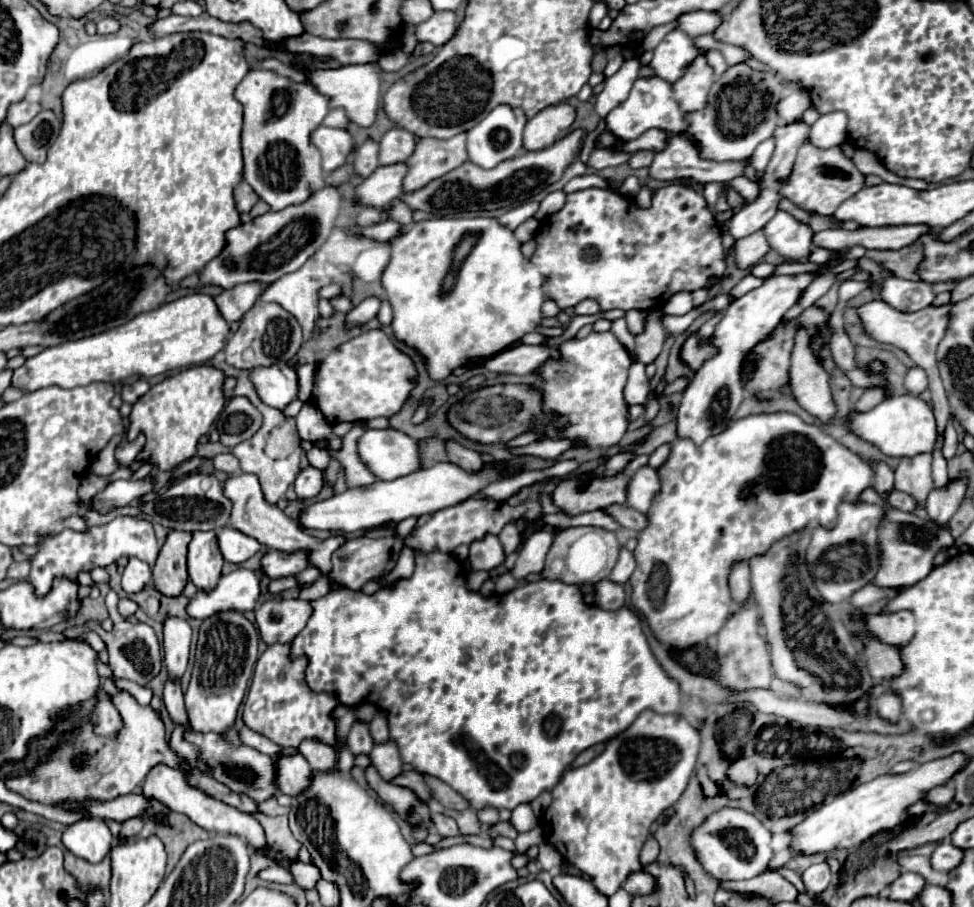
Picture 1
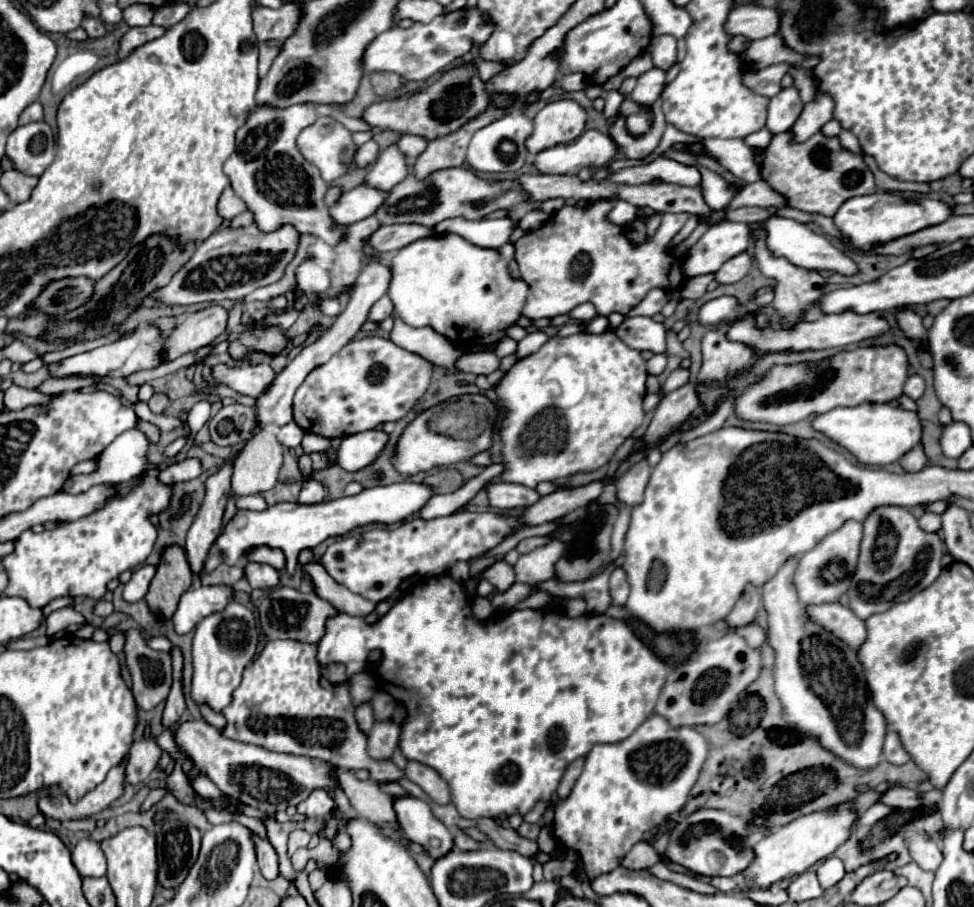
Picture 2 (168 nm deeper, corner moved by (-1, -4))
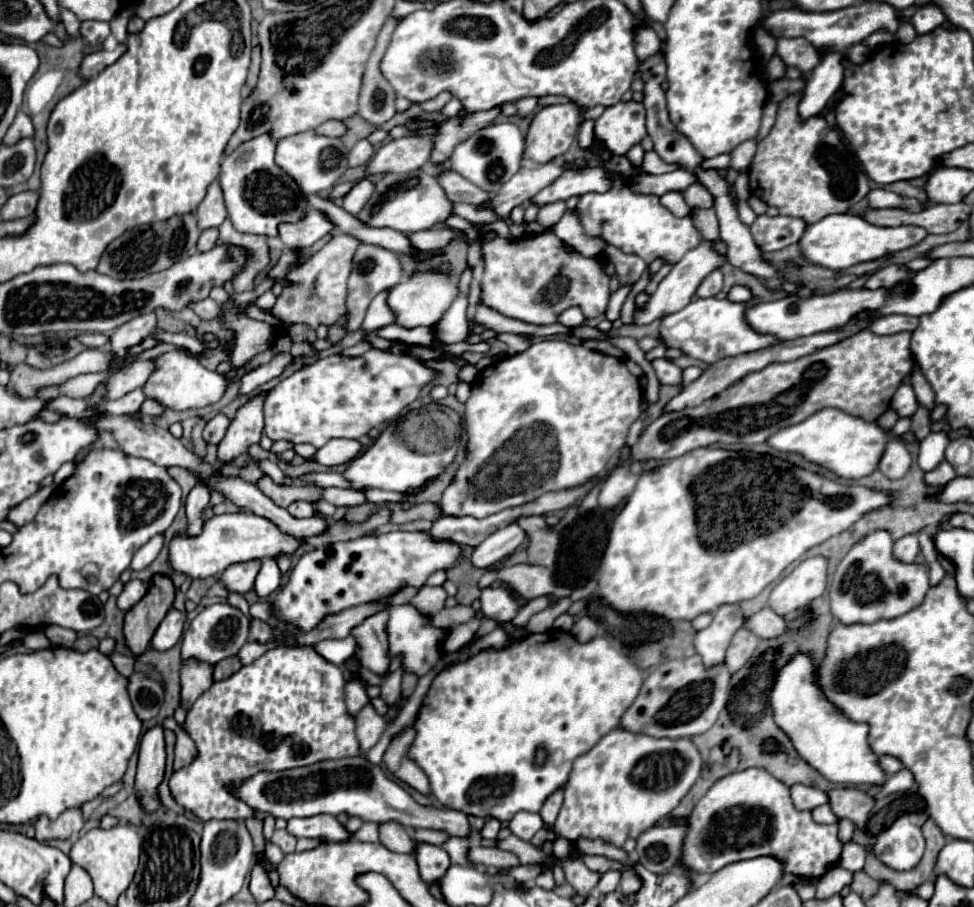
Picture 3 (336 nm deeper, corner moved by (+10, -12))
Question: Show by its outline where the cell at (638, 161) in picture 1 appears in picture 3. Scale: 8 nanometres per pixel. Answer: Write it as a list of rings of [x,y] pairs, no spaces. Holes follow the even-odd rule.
[[[617,102],[595,120],[595,136],[605,142],[607,150],[623,156],[631,146],[647,136],[645,108],[639,102]]]

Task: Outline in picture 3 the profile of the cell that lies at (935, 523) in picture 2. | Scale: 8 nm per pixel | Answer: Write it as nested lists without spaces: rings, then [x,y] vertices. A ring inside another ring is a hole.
[[[915,534],[903,536],[893,544],[893,558],[897,558],[899,562],[913,562],[917,554],[919,554],[919,540]]]

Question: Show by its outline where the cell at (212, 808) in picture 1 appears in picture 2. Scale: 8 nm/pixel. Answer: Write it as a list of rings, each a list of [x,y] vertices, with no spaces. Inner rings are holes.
[[[252,834],[252,840],[256,842],[256,858],[258,858],[258,866],[264,878],[268,880],[276,878],[278,876],[278,856],[276,856],[274,846],[268,840],[260,838],[258,834]]]

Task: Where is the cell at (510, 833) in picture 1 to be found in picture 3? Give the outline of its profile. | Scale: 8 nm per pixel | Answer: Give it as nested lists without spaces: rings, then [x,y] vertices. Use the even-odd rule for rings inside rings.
[[[543,826],[535,836],[533,836],[533,840],[531,840],[531,844],[533,846],[537,846],[537,848],[541,848],[545,842],[549,842],[549,840],[555,840],[557,836],[555,836],[555,832],[553,832],[553,828],[547,828],[547,826]]]

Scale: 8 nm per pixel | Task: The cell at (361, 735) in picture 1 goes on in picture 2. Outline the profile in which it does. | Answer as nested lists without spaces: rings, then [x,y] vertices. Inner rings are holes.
[[[362,704],[356,708],[356,722],[360,726],[360,730],[364,734],[368,734],[374,726],[374,716],[372,716],[372,706],[370,704]]]

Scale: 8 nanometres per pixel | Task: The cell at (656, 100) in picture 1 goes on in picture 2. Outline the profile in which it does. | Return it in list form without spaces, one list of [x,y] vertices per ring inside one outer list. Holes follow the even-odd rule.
[[[644,106],[644,110],[640,110],[640,114],[632,114],[632,118],[628,118],[626,126],[632,134],[648,132],[652,128],[652,110],[648,110],[648,106]]]

